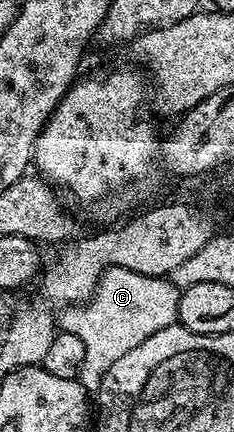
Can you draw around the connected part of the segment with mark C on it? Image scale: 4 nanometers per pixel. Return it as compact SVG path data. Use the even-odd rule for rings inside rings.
M114 265L105 269L86 301L61 310L63 312L57 316L59 328L78 336L85 344L85 362L77 380L89 394L94 395L100 389L106 371L127 351L138 347L154 332L177 324L181 292L169 278L138 275L128 268Z

